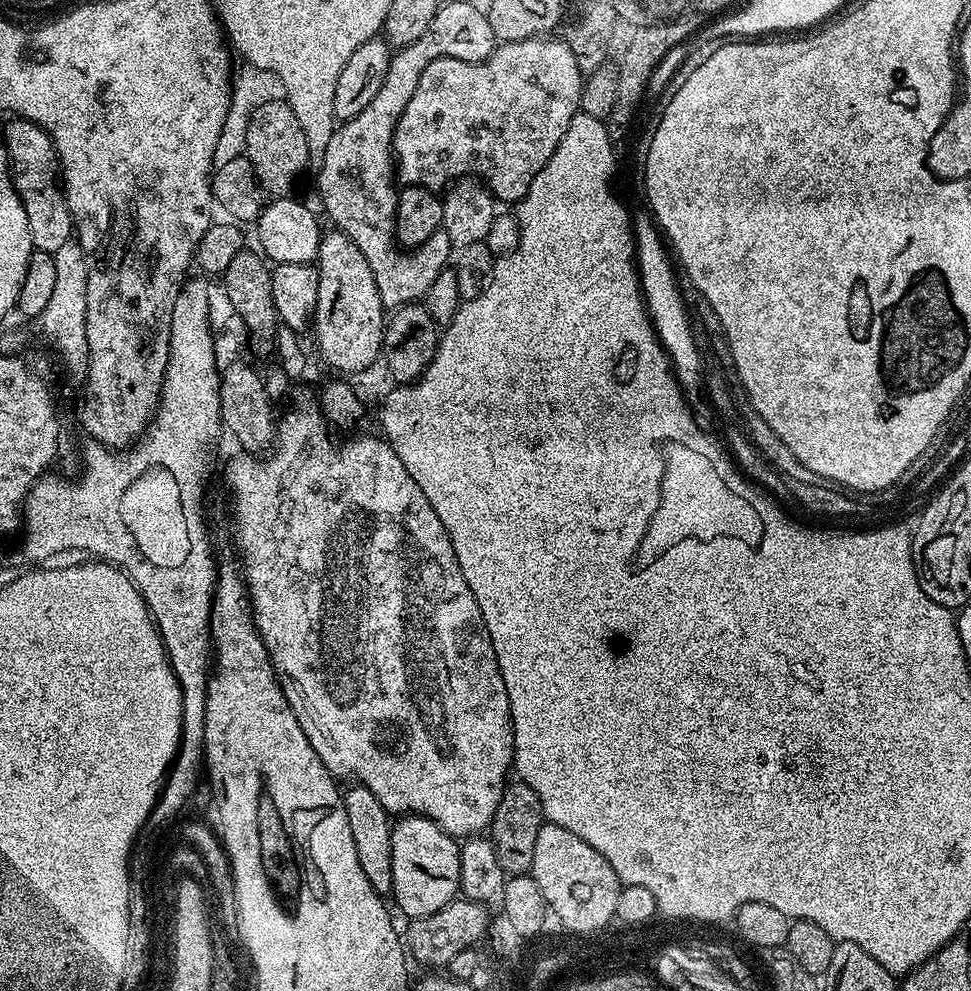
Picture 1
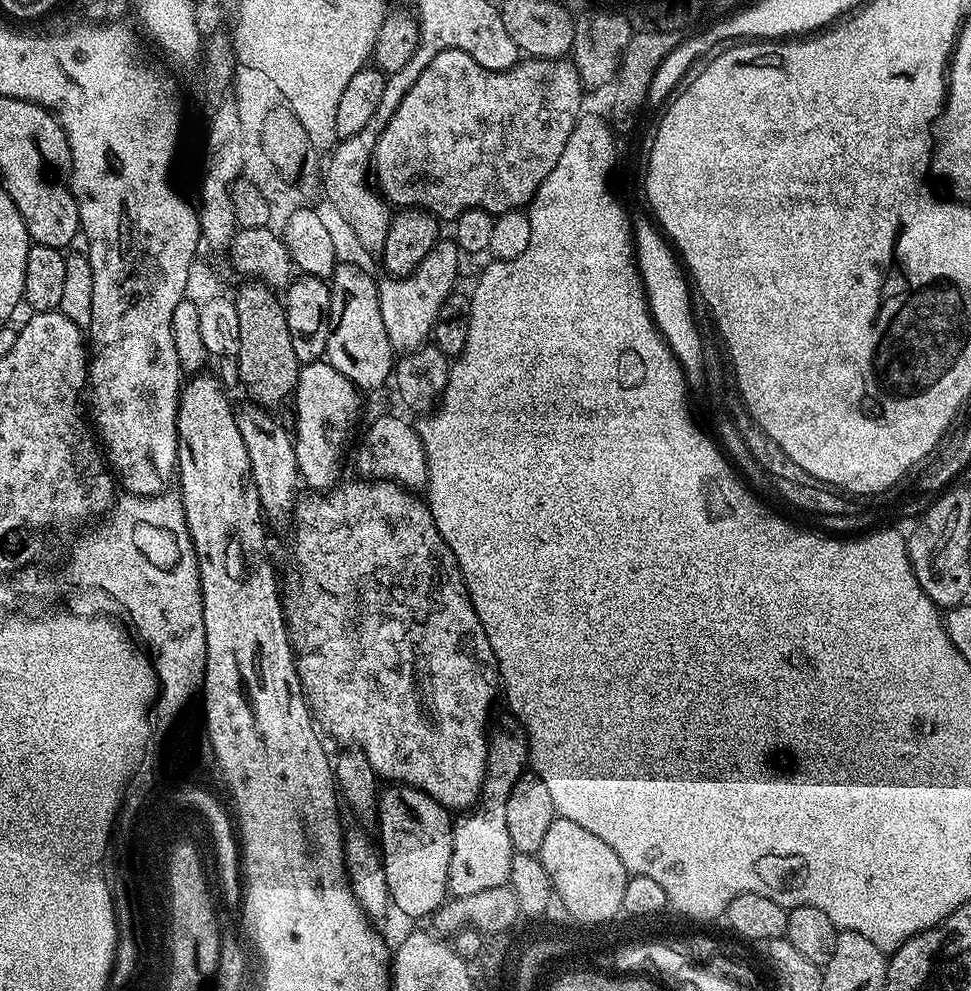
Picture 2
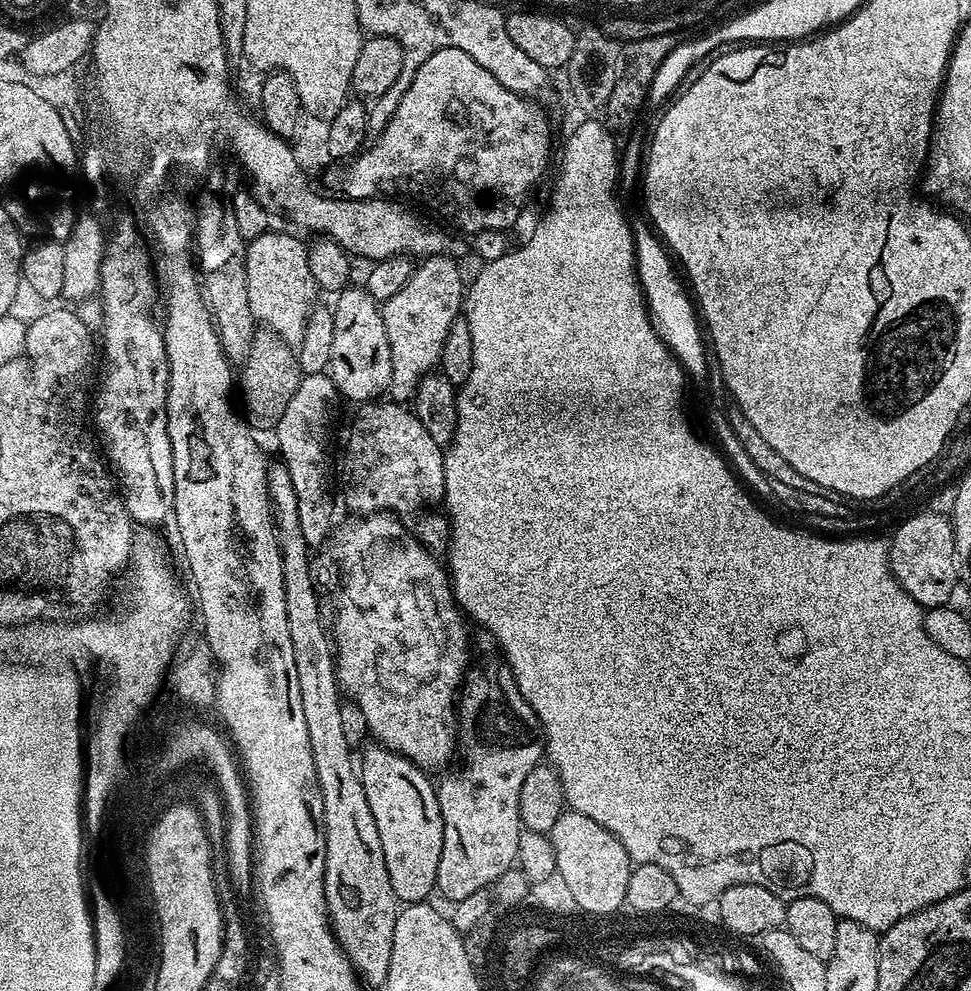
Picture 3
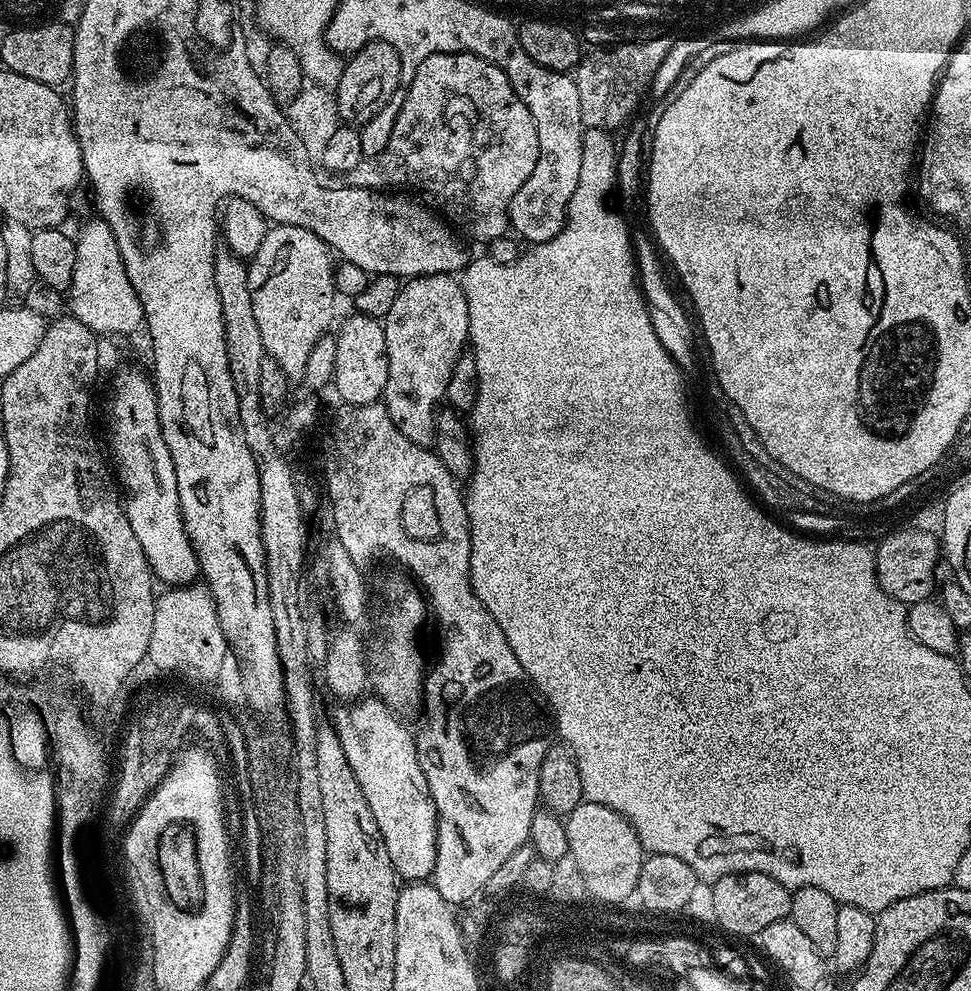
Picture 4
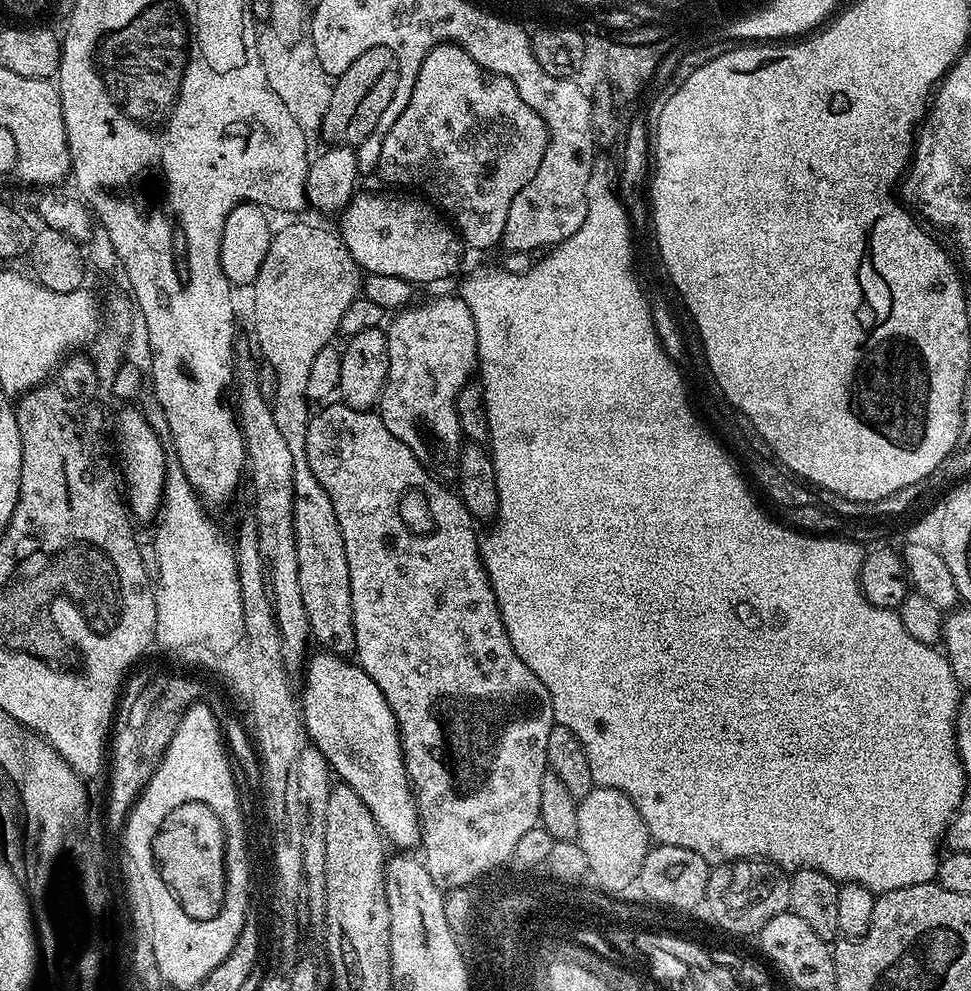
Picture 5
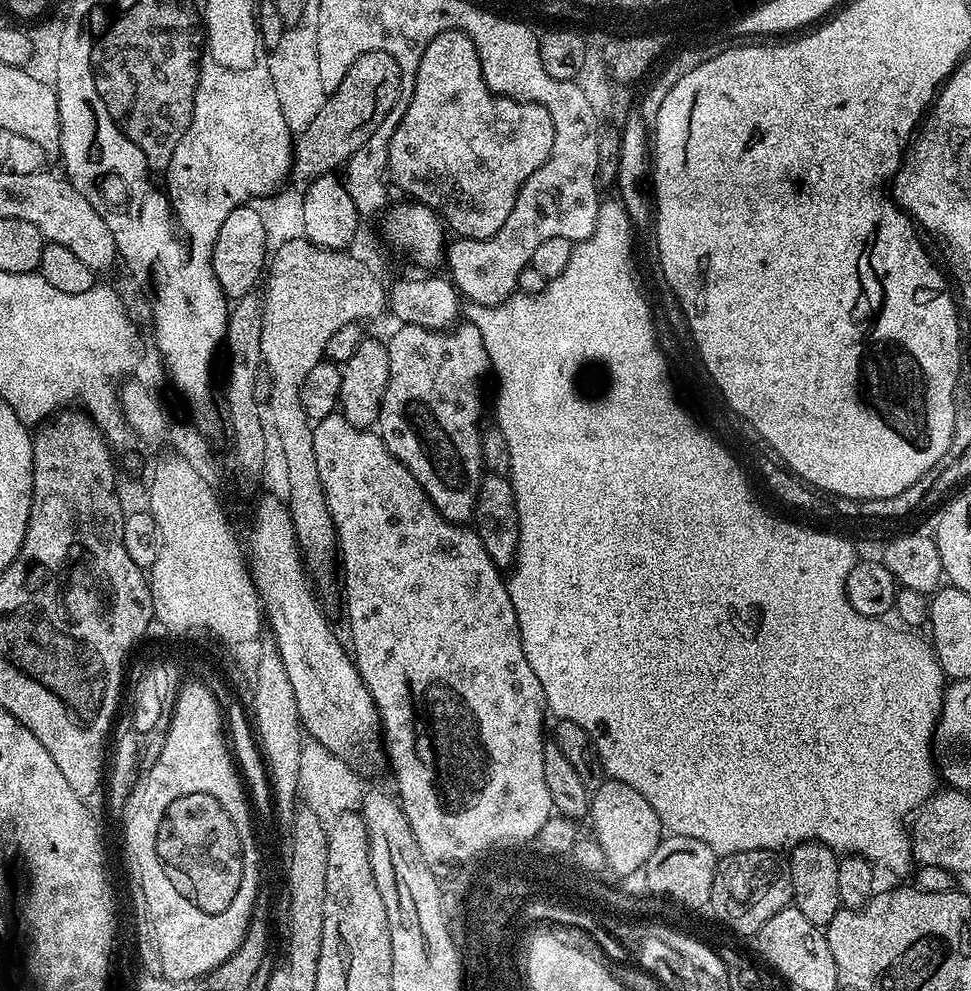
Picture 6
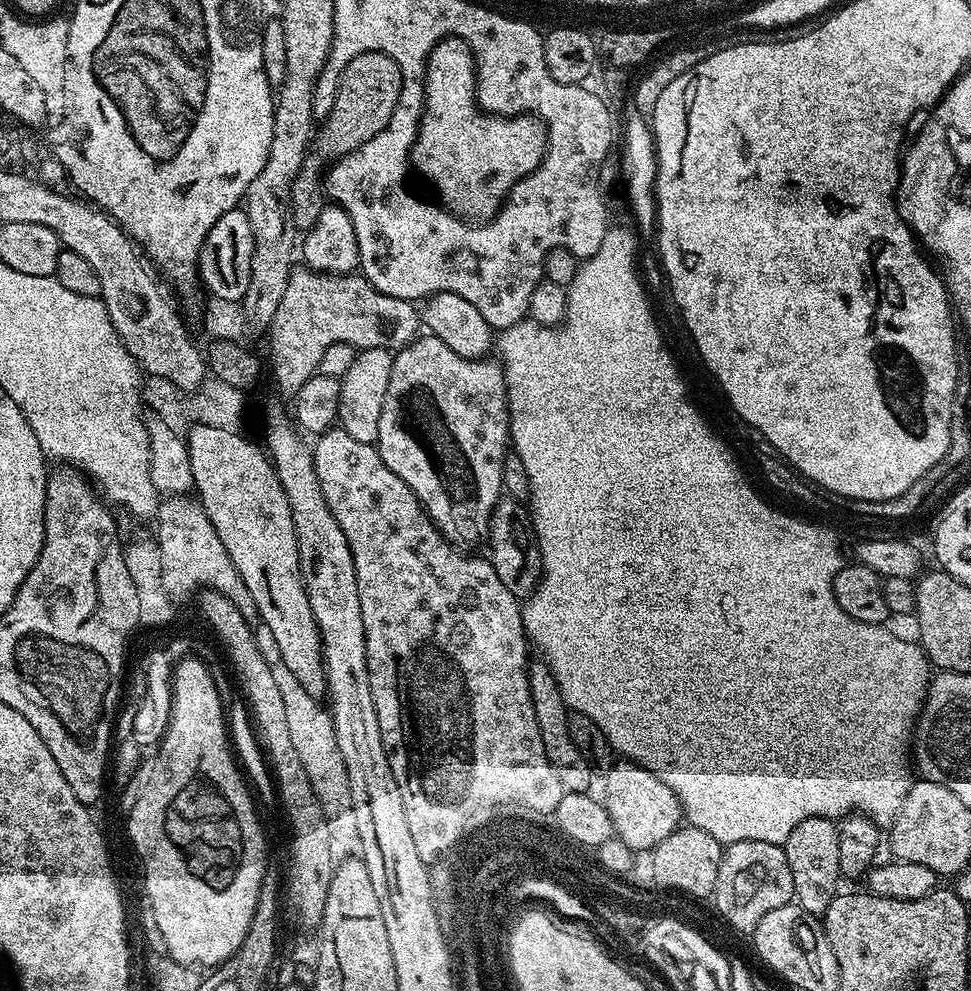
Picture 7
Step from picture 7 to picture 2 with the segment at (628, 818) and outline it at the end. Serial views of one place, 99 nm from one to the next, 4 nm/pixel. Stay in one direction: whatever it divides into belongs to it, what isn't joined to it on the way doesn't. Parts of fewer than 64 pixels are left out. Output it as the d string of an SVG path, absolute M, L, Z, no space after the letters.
M557 816L542 838L538 855L542 866L546 866L552 888L560 888L554 895L558 904L568 904L566 908L572 908L572 912L584 920L611 916L615 921L621 915L622 894L630 873L602 838L590 834L590 830L578 826L578 822L570 822L570 818Z

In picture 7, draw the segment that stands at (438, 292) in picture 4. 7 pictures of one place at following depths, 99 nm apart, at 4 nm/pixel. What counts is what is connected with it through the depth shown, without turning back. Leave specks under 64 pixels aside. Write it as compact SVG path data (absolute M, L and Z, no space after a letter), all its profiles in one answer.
M421 335L393 355L392 369L390 370L390 390L386 390L386 402L382 402L382 414L378 418L378 438L375 445L380 449L380 457L384 465L390 470L394 470L394 474L398 474L398 478L402 478L402 482L406 482L406 486L410 486L410 490L414 490L418 502L426 509L428 517L433 520L436 529L446 537L449 544L465 546L464 544L476 544L479 540L481 543L488 535L488 523L492 517L494 506L501 500L504 492L504 483L502 482L504 458L510 452L508 391L504 381L503 367L492 358L467 360L458 354L454 354L454 350L450 350L450 346L446 346L446 342L442 342L436 336Z

